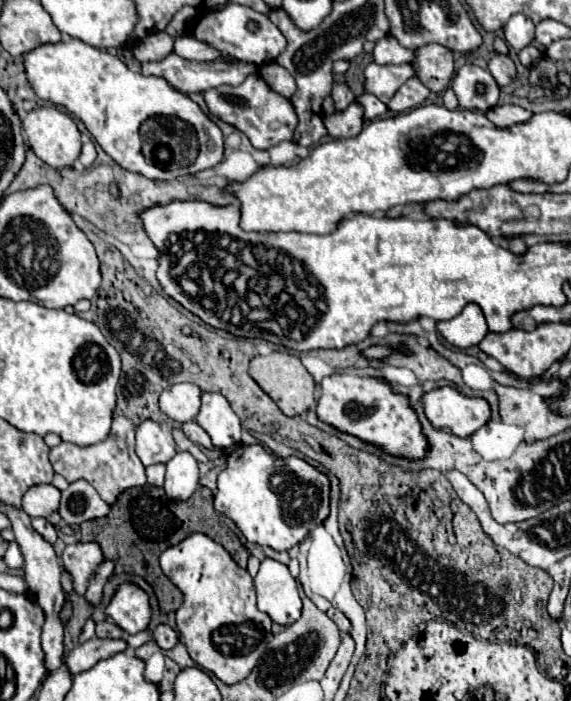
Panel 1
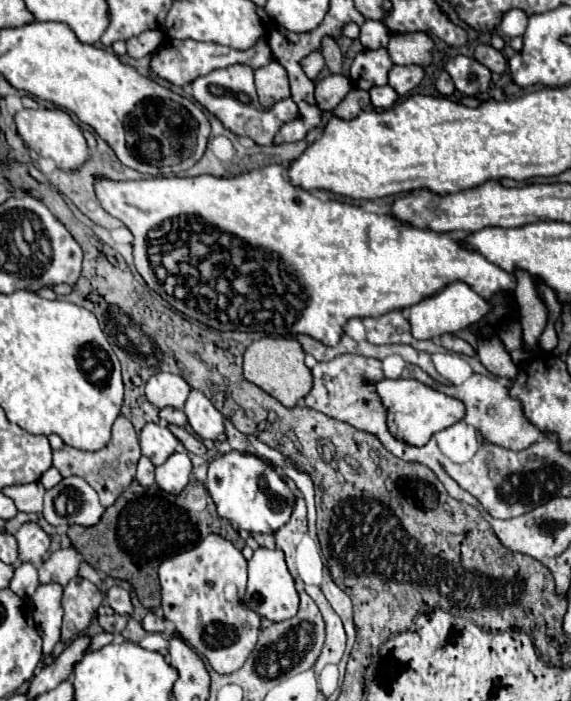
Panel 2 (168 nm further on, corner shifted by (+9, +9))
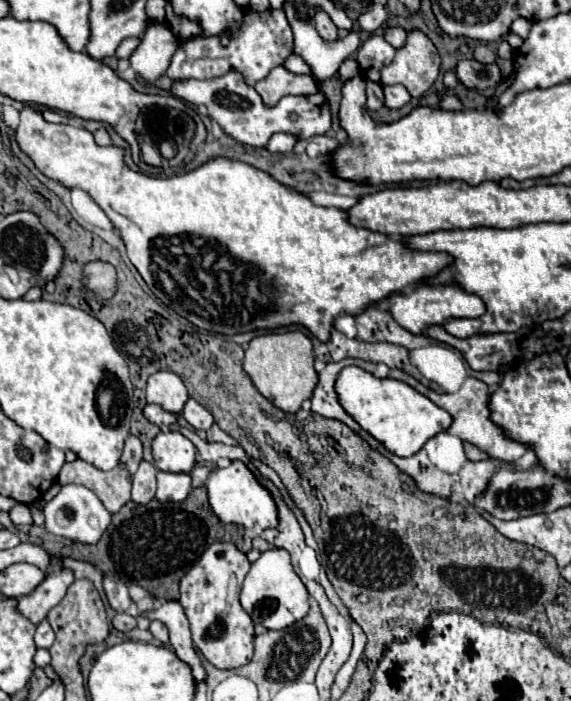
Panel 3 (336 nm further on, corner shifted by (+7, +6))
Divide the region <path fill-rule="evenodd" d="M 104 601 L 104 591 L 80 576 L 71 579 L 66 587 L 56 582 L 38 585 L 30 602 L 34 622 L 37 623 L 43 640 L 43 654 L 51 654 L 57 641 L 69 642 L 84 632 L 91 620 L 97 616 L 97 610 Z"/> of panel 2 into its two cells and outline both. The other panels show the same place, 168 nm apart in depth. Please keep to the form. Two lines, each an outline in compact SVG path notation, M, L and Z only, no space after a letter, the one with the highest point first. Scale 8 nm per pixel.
M80 576L71 579L70 583L64 587L64 594L62 597L62 608L64 617L61 627L61 640L66 642L71 641L89 627L91 620L97 616L97 610L101 603L104 603L104 591L98 589L94 583L87 581Z
M50 582L38 585L30 598L34 622L43 640L43 654L47 656L52 653L57 641L61 640L63 594L64 586Z

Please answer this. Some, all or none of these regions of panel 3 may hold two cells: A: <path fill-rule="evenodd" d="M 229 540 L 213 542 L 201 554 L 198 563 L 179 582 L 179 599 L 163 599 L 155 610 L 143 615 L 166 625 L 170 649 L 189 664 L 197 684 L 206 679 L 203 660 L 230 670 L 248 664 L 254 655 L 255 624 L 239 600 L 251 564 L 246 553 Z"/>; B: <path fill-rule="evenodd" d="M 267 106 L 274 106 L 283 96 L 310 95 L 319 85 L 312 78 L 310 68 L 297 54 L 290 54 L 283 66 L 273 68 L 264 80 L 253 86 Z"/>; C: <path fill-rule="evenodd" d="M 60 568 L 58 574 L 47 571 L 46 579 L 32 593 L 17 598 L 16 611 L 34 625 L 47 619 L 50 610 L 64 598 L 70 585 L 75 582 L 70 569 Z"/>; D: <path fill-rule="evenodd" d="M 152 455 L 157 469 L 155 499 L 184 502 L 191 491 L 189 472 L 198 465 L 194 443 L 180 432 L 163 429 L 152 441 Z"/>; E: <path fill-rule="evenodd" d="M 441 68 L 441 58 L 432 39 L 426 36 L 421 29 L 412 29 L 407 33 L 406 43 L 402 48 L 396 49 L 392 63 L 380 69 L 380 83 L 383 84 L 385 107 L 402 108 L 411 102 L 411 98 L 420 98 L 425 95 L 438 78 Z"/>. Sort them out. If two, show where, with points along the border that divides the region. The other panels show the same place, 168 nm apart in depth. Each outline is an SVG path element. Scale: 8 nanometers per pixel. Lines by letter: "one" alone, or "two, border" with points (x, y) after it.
A: two, border (179, 599), (189, 623), (193, 646), (202, 660)
B: two, border (282, 67), (294, 73), (308, 73), (310, 75)
C: one
D: two, border (157, 471), (162, 469), (189, 473)
E: two, border (383, 86), (400, 83), (411, 97)

